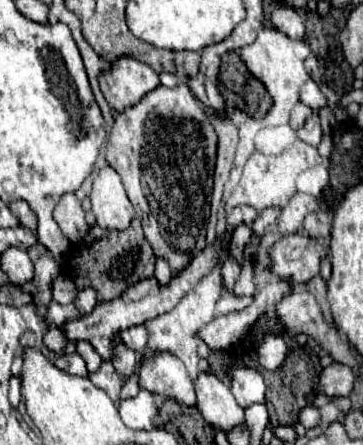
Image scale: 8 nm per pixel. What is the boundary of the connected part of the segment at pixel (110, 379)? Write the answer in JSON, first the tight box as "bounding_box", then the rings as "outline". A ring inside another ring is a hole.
{"bounding_box":[88,362,124,402],"outline":[[[102,362],[102,366],[98,368],[98,372],[88,374],[88,378],[90,378],[90,382],[94,386],[102,388],[110,396],[110,400],[116,402],[120,398],[120,390],[122,390],[124,380],[120,378],[120,374],[114,370],[114,366],[110,362]]]}

